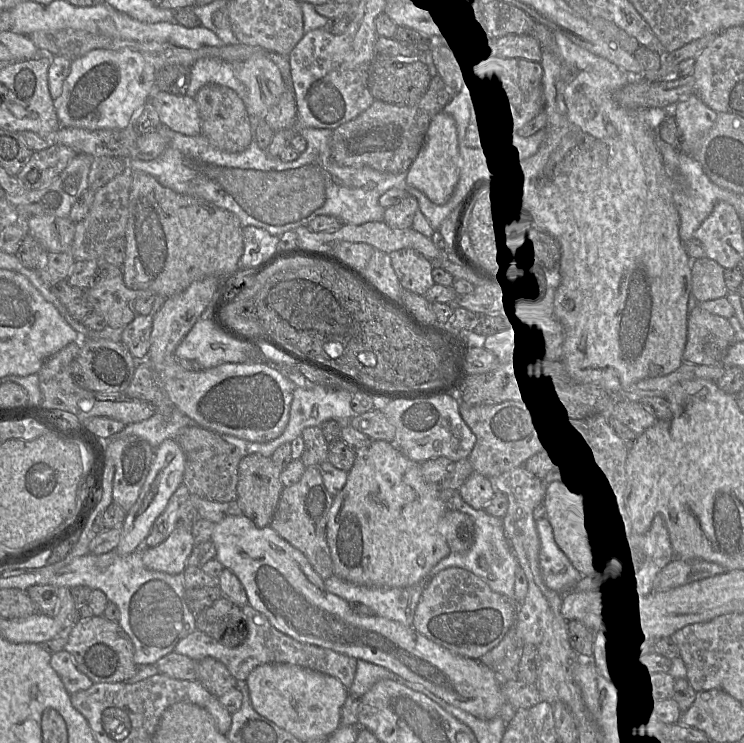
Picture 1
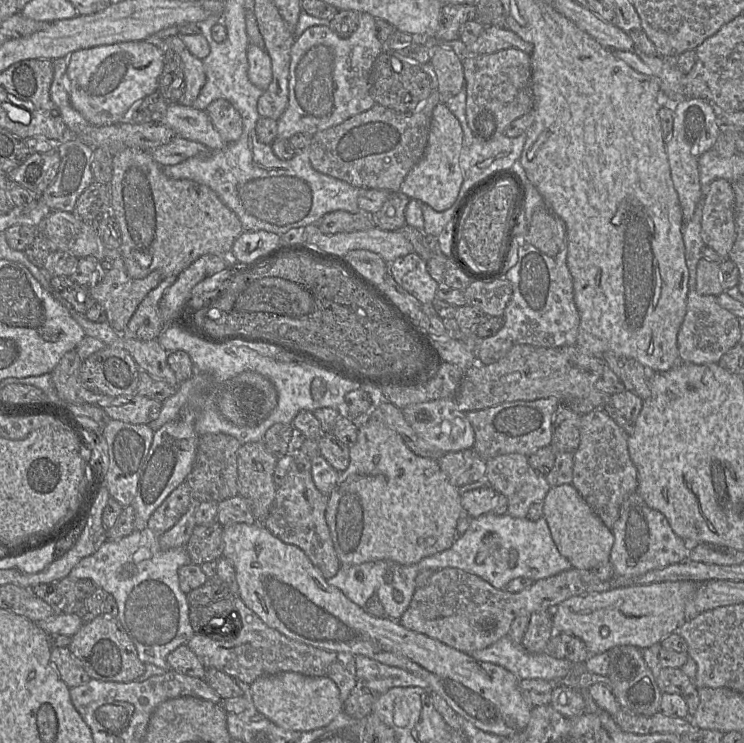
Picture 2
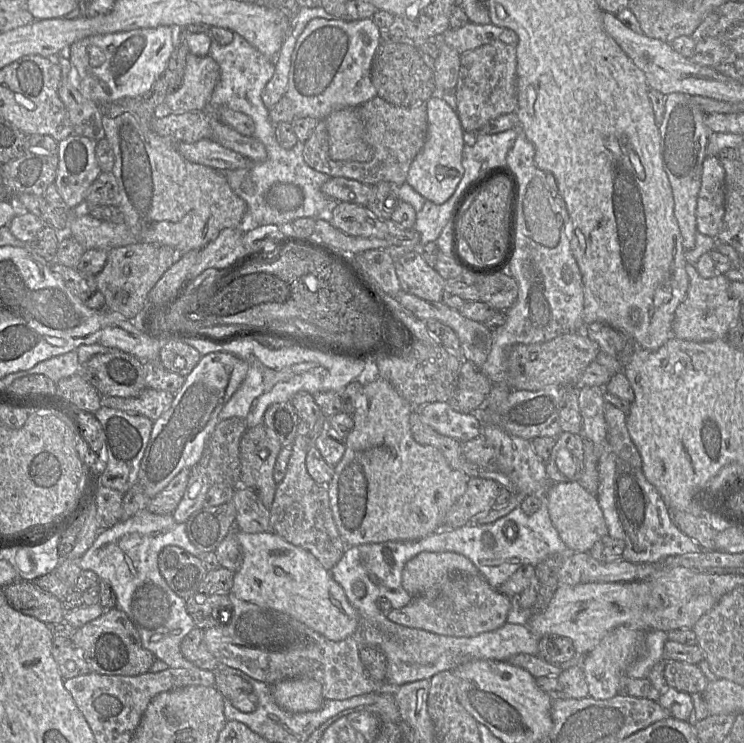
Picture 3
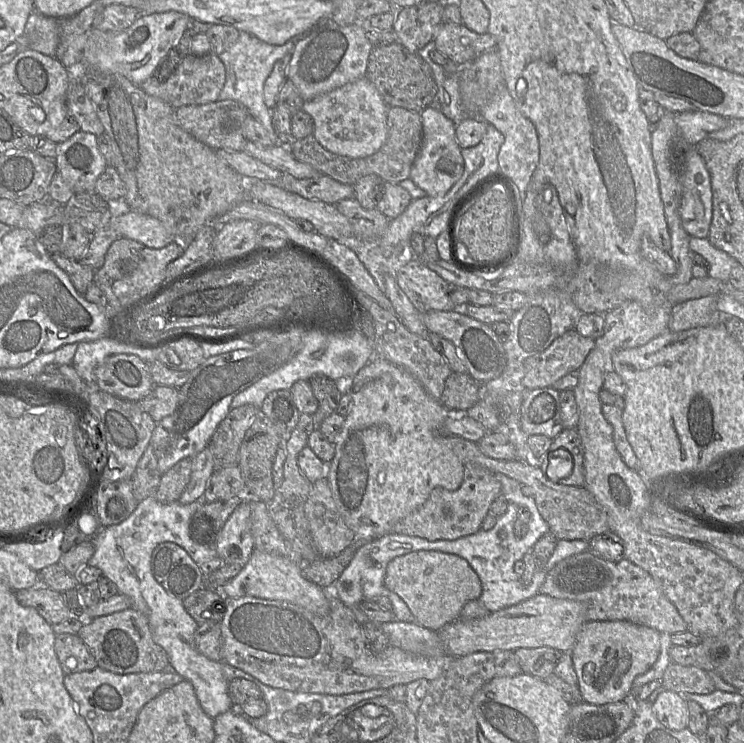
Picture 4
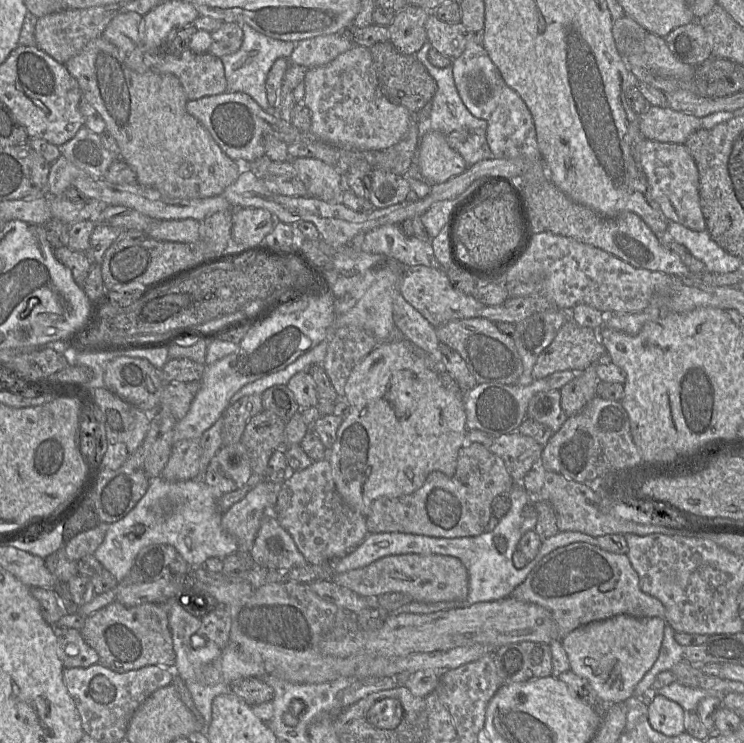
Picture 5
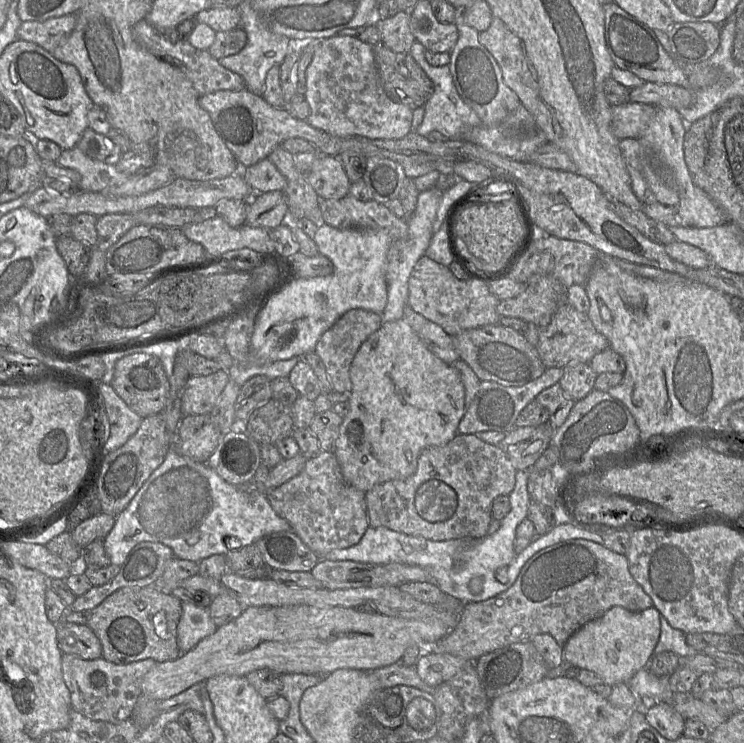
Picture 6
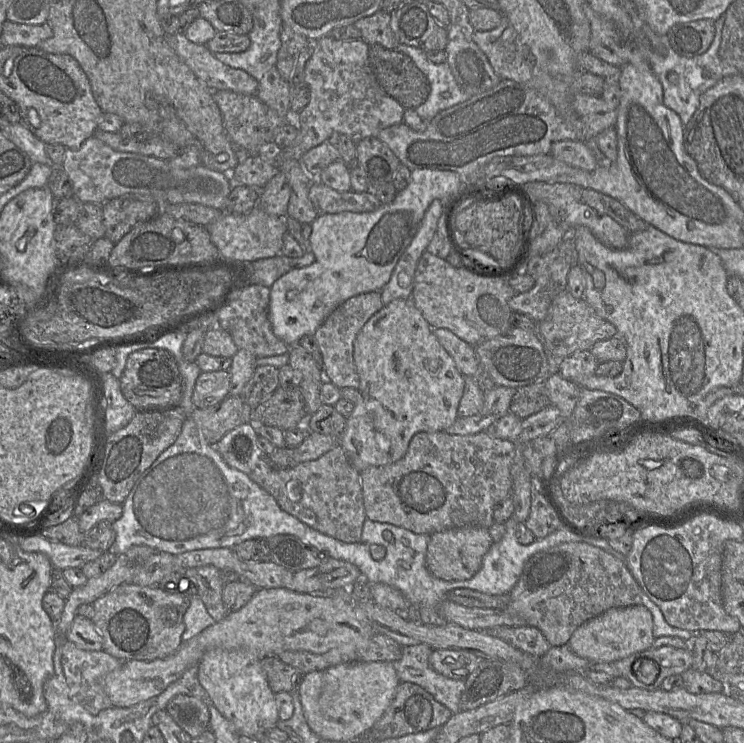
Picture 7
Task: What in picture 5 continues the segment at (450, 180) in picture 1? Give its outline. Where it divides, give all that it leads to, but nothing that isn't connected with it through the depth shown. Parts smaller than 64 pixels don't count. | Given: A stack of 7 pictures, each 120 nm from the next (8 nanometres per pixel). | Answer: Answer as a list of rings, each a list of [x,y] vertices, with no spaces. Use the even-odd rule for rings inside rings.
[[[440,131],[425,133],[419,142],[418,167],[425,181],[439,184],[460,175],[467,169],[461,154],[448,142]]]

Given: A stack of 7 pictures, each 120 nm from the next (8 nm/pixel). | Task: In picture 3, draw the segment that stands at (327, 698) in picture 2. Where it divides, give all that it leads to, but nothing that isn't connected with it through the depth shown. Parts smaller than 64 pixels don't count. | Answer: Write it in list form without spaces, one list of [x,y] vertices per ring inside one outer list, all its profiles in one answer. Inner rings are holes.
[[[312,679],[281,681],[271,686],[271,693],[279,707],[292,713],[316,711],[324,701],[322,685]]]

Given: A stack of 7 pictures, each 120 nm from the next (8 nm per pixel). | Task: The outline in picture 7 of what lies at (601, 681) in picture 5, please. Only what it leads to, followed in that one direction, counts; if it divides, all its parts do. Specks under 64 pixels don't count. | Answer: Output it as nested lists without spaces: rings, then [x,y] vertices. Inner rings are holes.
[[[643,605],[614,607],[579,626],[571,635],[568,646],[577,656],[592,663],[610,663],[652,647],[653,616]]]

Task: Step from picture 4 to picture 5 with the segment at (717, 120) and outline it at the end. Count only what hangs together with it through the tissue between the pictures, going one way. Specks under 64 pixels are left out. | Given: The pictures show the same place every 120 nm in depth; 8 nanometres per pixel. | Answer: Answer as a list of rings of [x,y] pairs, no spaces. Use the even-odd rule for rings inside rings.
[[[650,106],[647,112],[639,115],[639,121],[643,137],[659,142],[685,143],[692,133],[701,128],[699,117],[673,110],[668,106]]]

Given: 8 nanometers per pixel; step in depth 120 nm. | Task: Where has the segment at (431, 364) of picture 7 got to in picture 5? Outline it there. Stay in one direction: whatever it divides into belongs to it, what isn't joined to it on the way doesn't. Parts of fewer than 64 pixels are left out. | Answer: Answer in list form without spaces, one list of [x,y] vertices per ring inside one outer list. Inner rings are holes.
[[[409,340],[379,343],[351,371],[345,386],[345,397],[349,402],[350,412],[338,428],[336,440],[332,448],[327,450],[327,459],[331,465],[337,491],[352,508],[366,517],[371,504],[376,499],[412,494],[423,486],[428,475],[433,471],[442,472],[448,477],[452,477],[455,474],[459,450],[467,443],[466,435],[468,430],[466,428],[463,395],[461,393],[452,393],[443,386],[439,373],[427,367],[423,359],[414,352],[414,345]]]

